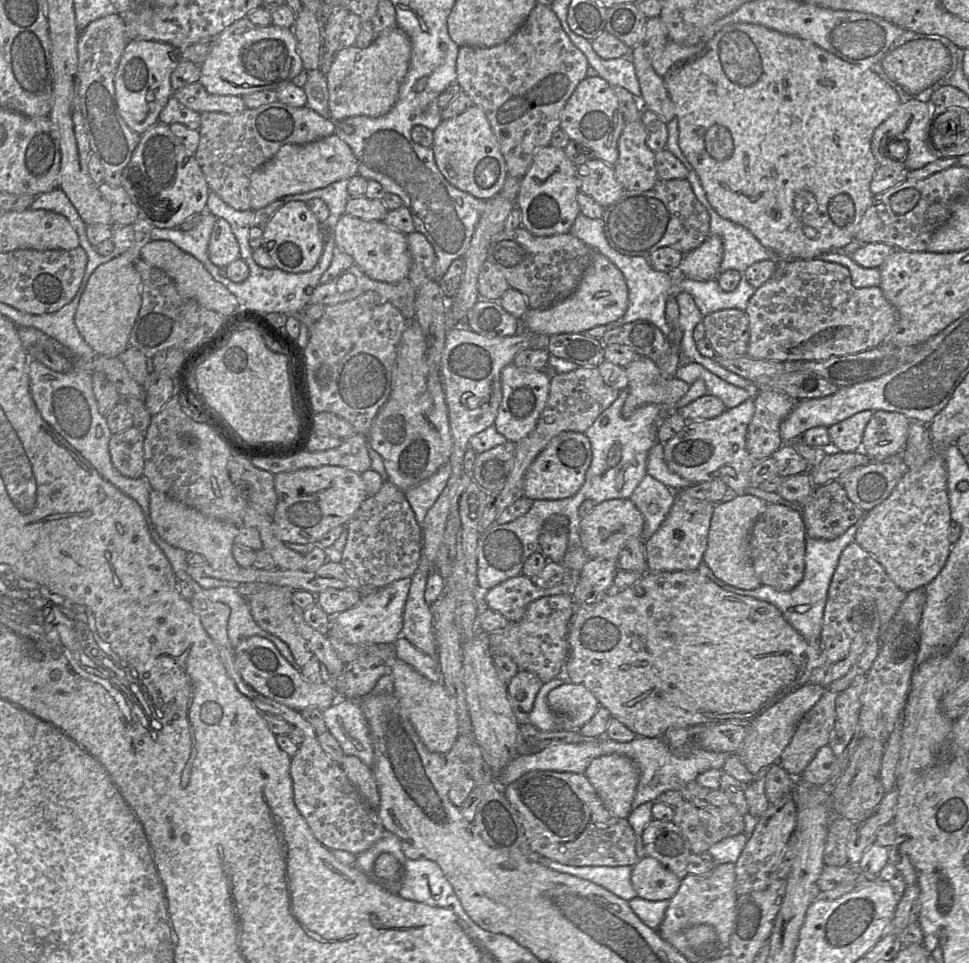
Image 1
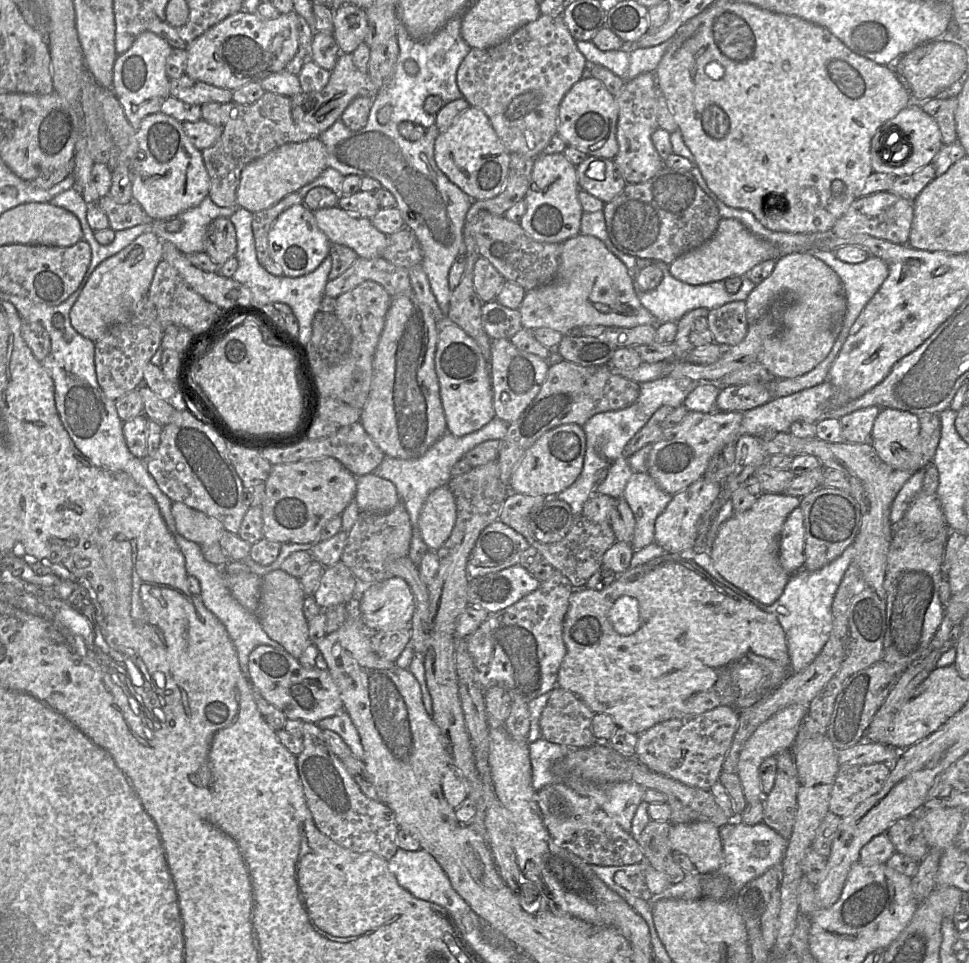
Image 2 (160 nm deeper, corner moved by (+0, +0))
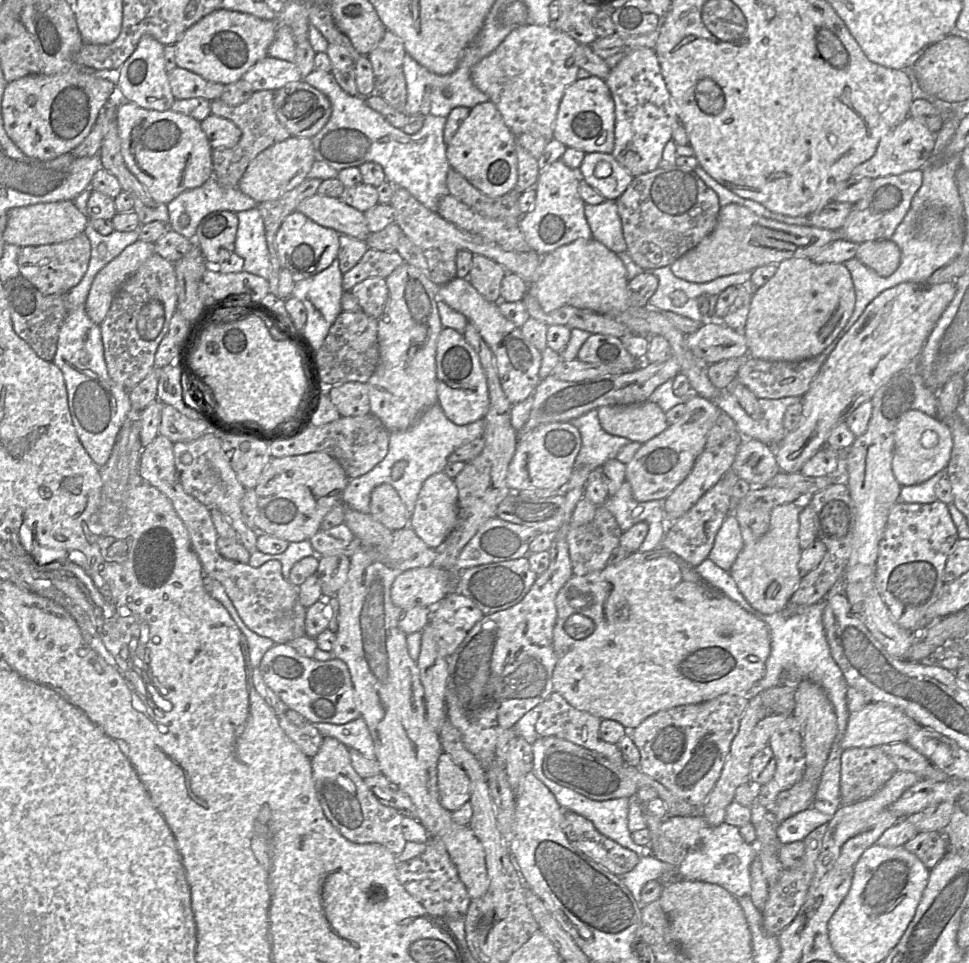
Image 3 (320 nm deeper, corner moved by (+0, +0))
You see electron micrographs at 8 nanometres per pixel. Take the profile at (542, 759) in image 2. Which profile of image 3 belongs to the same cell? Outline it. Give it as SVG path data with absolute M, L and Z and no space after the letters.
M538 738L532 745L533 752L533 767L532 773L538 778L553 794L557 803L563 808L564 811L571 811L579 814L593 823L595 828L604 836L610 838L621 846L634 851L635 853L647 853L647 846L640 846L636 844L631 838L631 832L628 829L628 811L630 799L627 797L616 798L605 801L595 801L588 799L581 794L578 794L568 788L560 786L555 782L549 780L543 772L542 763L544 759L544 742L543 738Z

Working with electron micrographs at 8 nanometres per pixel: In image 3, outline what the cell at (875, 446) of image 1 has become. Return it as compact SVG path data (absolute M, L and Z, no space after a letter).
M910 409L899 419L895 428L892 472L901 486L923 483L941 470L946 470L953 446L948 425L939 418Z

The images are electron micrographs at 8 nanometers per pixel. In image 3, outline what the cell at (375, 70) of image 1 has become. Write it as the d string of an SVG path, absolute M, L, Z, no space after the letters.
M303 80L272 92L276 116L291 137L311 139L331 116L329 99Z

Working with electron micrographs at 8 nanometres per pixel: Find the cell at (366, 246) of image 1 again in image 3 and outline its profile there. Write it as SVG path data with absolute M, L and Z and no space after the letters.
M316 193L303 200L296 211L322 227L336 231L339 235L365 241L370 234L364 213L347 205L340 198Z

